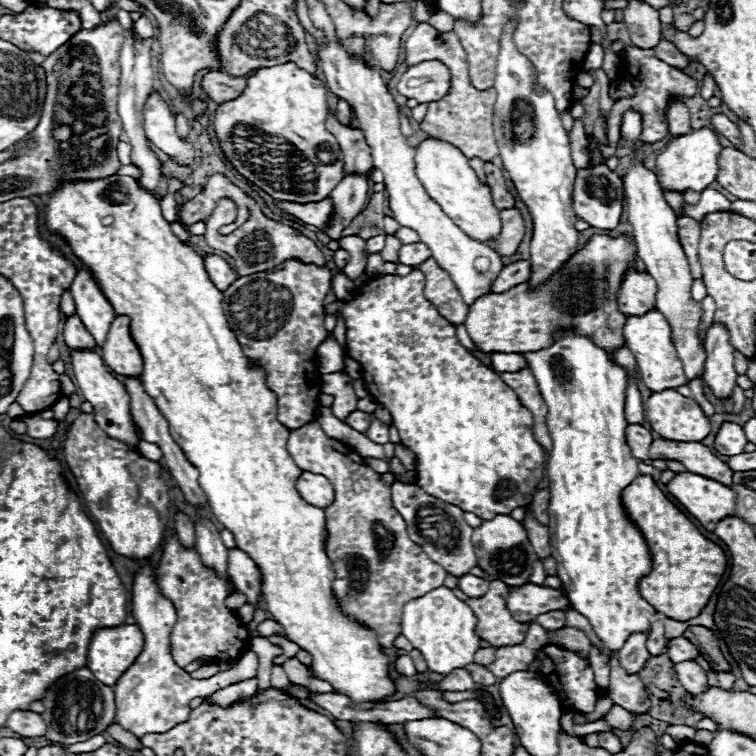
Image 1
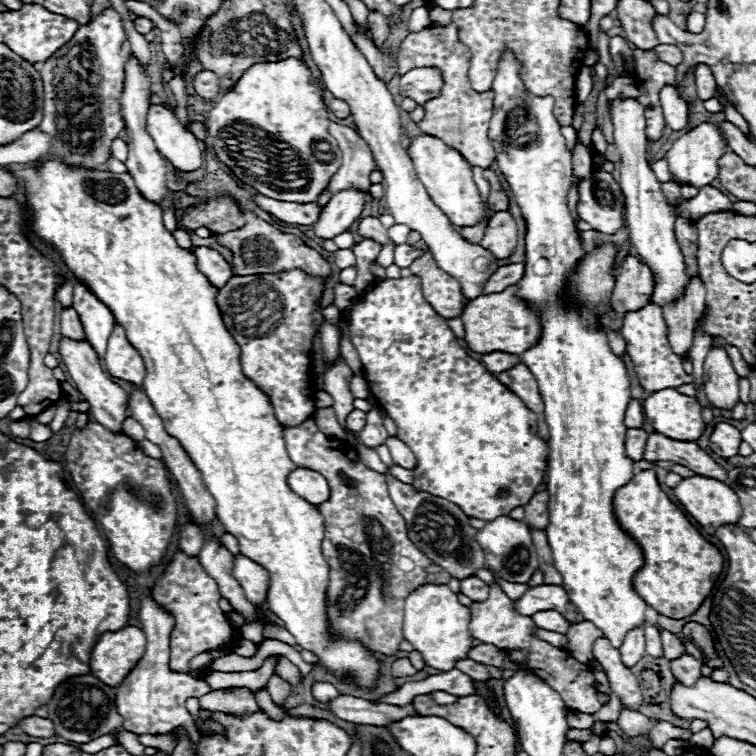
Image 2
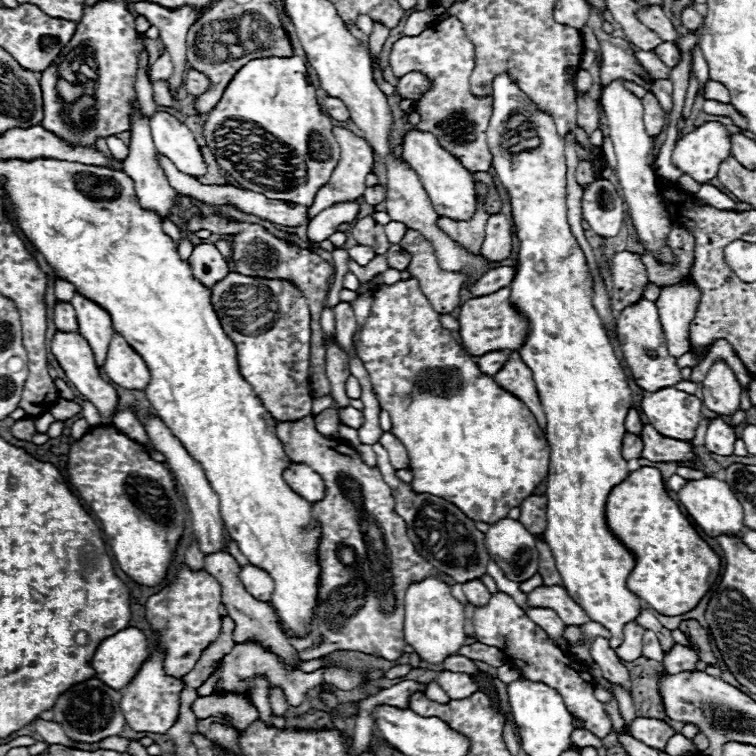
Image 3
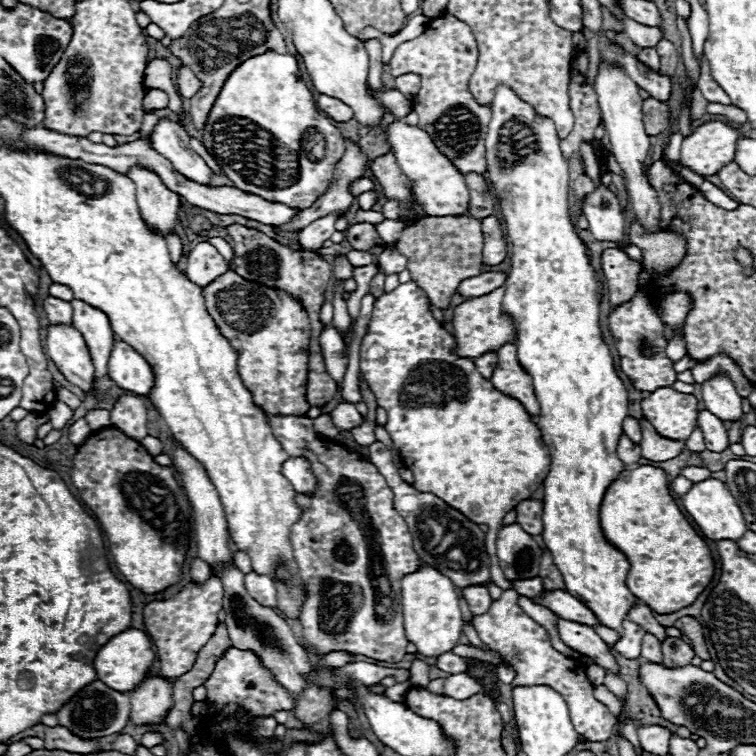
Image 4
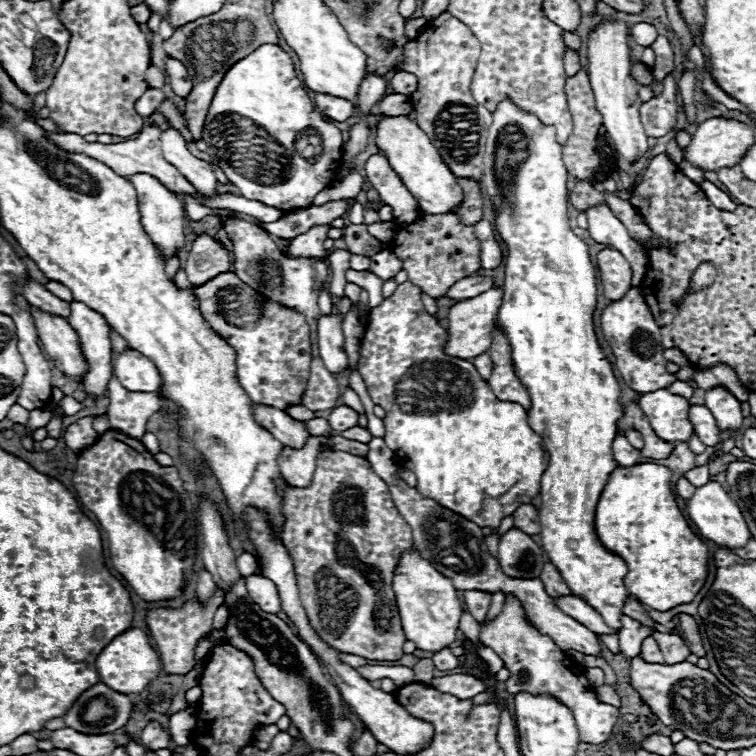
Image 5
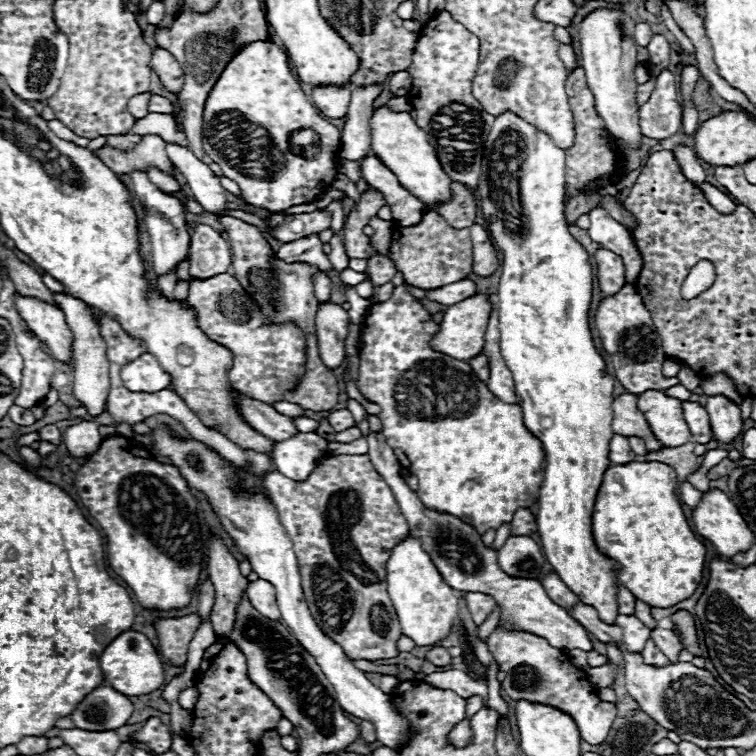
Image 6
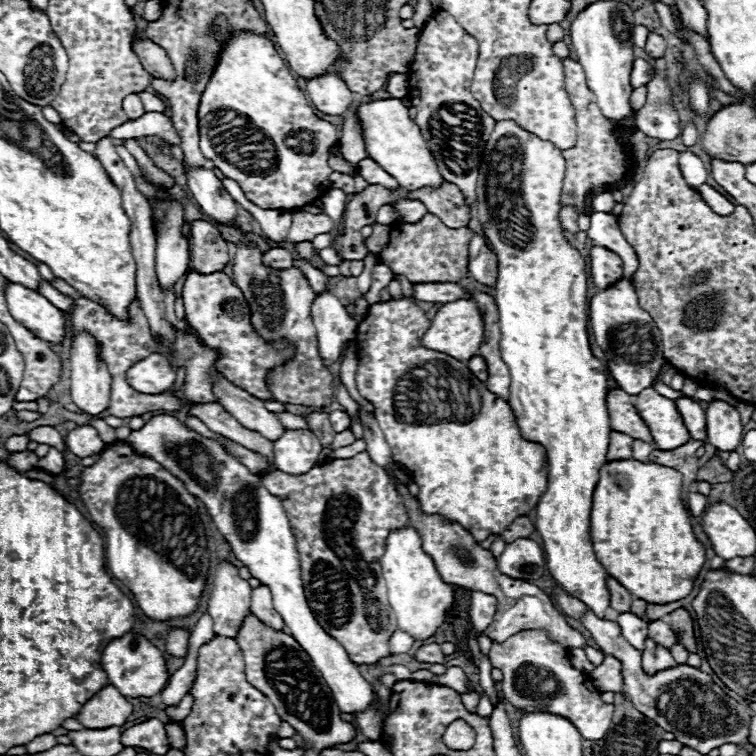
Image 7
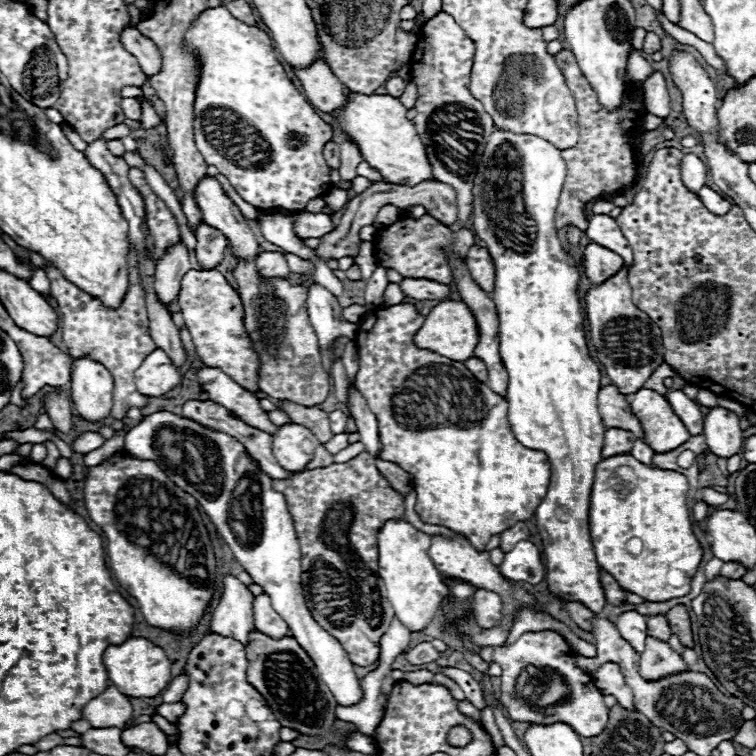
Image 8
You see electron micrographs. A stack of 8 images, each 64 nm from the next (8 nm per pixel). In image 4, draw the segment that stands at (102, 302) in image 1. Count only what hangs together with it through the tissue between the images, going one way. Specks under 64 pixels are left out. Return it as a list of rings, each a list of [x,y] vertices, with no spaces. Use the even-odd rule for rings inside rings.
[[[72,300],[70,304],[74,308],[72,326],[82,334],[88,346],[94,364],[94,380],[100,380],[108,374],[108,360],[114,346],[114,332],[110,320],[102,310],[92,308],[82,300]]]

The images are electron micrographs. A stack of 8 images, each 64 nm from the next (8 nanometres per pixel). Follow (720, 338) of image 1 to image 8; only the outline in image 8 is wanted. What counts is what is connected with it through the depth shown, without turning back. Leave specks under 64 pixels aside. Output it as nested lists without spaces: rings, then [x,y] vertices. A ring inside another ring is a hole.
[[[712,408],[704,418],[704,438],[714,456],[730,458],[742,452],[744,436],[738,416],[726,408]]]

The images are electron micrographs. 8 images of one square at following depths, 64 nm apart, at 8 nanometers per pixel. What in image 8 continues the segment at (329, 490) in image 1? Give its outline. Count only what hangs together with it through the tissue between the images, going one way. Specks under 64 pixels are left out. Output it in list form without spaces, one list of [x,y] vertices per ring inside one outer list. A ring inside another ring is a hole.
[[[284,424],[272,436],[272,454],[278,464],[290,472],[302,470],[318,446],[316,436],[300,424]]]

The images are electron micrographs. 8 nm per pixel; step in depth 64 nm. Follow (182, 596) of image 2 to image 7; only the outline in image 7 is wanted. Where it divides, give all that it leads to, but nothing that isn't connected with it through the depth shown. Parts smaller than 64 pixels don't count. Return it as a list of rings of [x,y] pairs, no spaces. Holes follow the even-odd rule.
[[[172,630],[168,634],[168,640],[166,640],[166,652],[172,654],[172,656],[184,656],[186,654],[186,646],[188,646],[188,632],[186,630]]]

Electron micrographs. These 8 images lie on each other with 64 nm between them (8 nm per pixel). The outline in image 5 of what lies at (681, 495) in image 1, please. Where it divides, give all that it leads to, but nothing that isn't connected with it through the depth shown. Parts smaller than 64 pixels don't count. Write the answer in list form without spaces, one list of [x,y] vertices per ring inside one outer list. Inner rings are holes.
[[[708,482],[706,486],[696,488],[696,494],[692,496],[692,500],[686,502],[686,510],[688,510],[690,520],[698,528],[698,532],[704,538],[712,540],[714,544],[718,544],[720,548],[728,548],[728,550],[742,548],[752,536],[746,522],[744,522],[740,508],[736,506],[736,502],[728,496],[728,492],[718,482]]]

